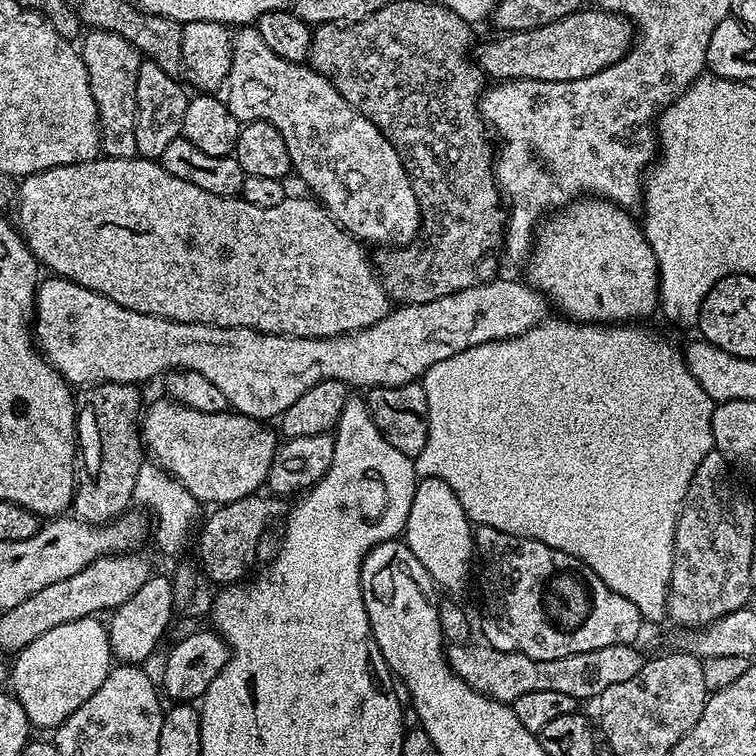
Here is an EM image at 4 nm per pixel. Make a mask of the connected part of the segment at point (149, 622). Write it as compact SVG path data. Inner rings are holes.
M154 574L146 582L142 582L138 594L134 598L126 598L122 606L111 613L107 621L108 641L112 647L113 657L126 664L143 665L144 659L155 650L168 628L168 623L174 620L174 588L173 581L167 576Z

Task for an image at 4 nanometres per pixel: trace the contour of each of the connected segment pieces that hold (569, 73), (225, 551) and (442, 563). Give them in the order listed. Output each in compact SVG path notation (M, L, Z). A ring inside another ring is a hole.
M595 6L581 7L579 12L571 12L558 22L538 26L521 32L505 32L497 35L497 40L488 40L485 44L477 43L474 59L483 70L485 77L493 81L505 80L545 80L546 82L574 82L598 74L606 66L618 62L634 43L634 28L619 12L610 12Z
M253 494L221 504L208 518L205 517L199 529L198 554L207 576L216 586L227 586L243 581L249 575L248 567L256 560L256 551L260 548L260 539L264 531L283 517L286 512L285 501L280 498L269 498L264 494ZM272 499L272 500L267 500ZM248 572L248 573L247 573Z
M424 478L417 483L402 539L414 558L426 566L432 575L433 585L441 584L448 591L445 593L456 594L452 592L458 591L467 582L468 571L474 568L474 525L466 510L462 510L458 494L454 494L446 482L438 478Z

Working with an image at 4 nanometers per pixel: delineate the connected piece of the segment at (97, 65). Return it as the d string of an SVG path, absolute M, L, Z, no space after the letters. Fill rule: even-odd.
M93 28L85 31L78 51L90 78L90 92L98 106L103 155L108 158L137 156L159 161L166 146L184 131L186 106L190 99L189 93L184 93L185 85L177 77L166 74L166 70L153 60L142 63L140 51L126 42L126 38L110 30Z

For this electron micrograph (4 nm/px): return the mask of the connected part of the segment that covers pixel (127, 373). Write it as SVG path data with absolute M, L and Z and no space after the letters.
M48 278L36 289L36 311L34 313L34 336L45 360L59 370L69 385L91 386L93 384L143 385L143 380L163 377L173 370L197 372L207 378L226 394L229 405L242 416L265 422L275 421L310 386L318 382L340 380L353 389L389 388L419 381L425 372L462 350L482 346L495 340L509 340L526 334L535 324L549 319L549 301L531 283L520 280L497 278L470 286L461 292L446 294L437 300L421 304L396 306L368 328L347 332L345 336L330 338L302 338L301 336L279 336L269 332L255 332L249 328L215 328L209 324L183 324L157 316L147 316L134 310L118 306L110 298L89 288L75 284L73 280Z

